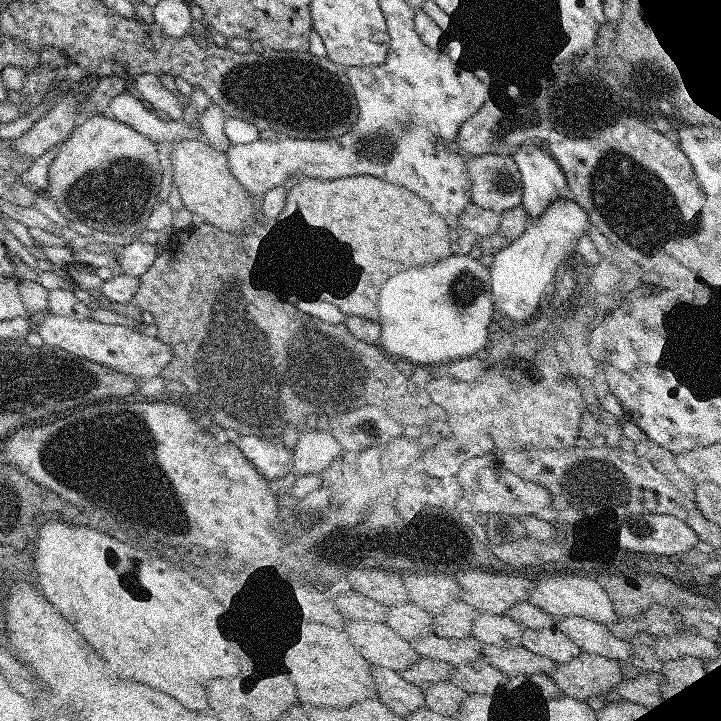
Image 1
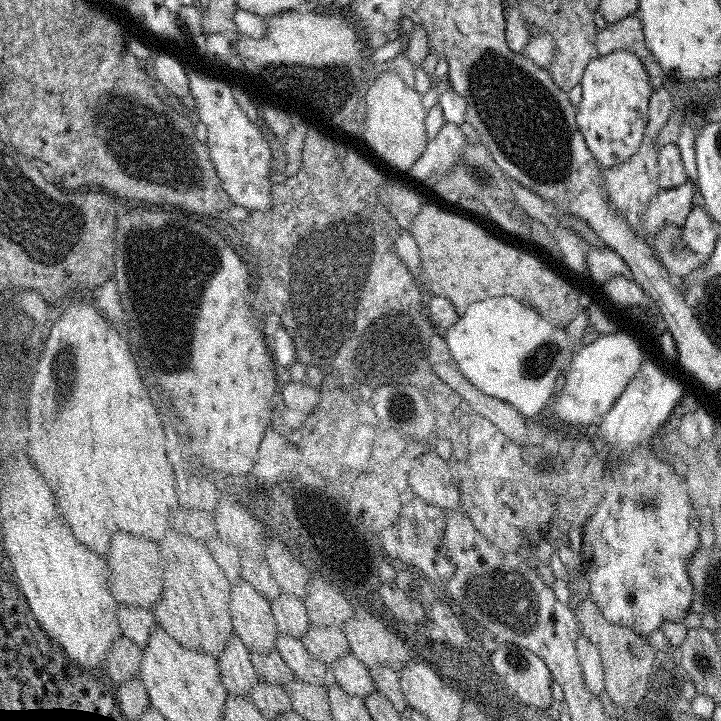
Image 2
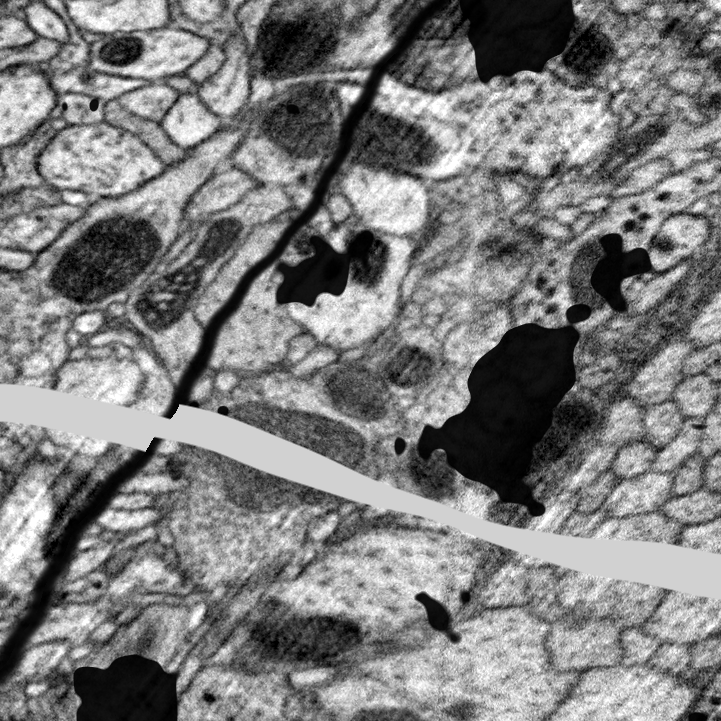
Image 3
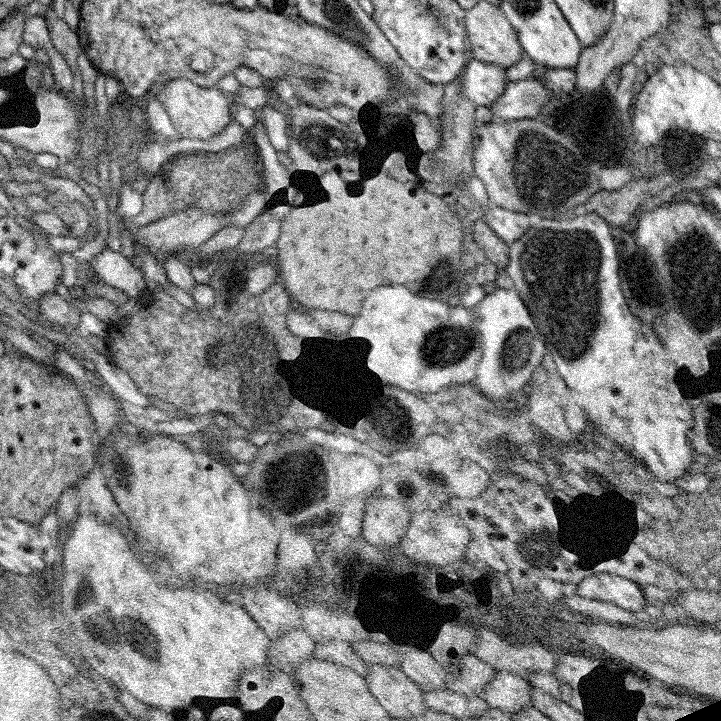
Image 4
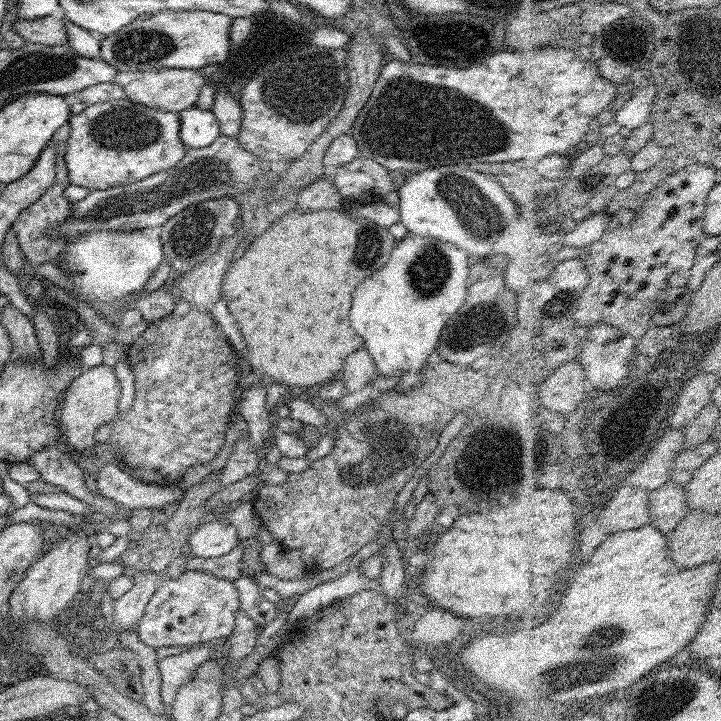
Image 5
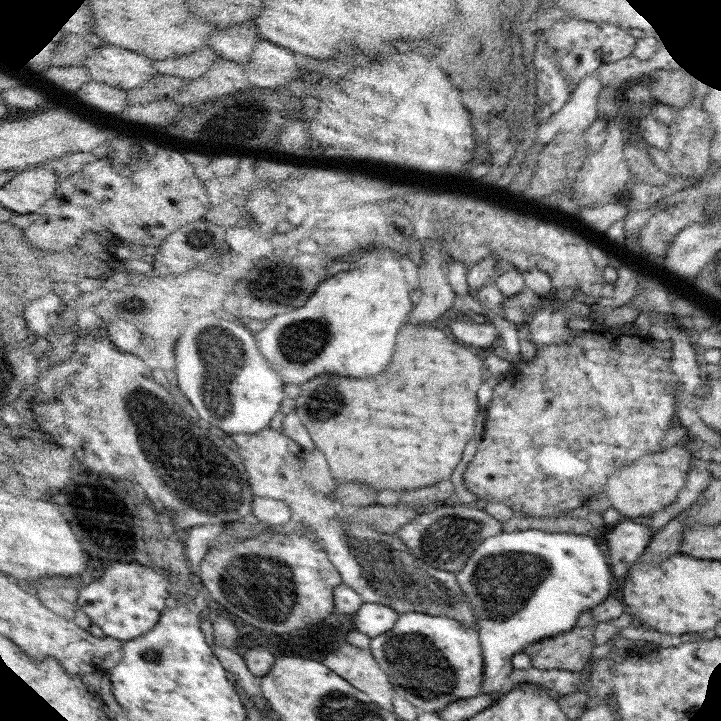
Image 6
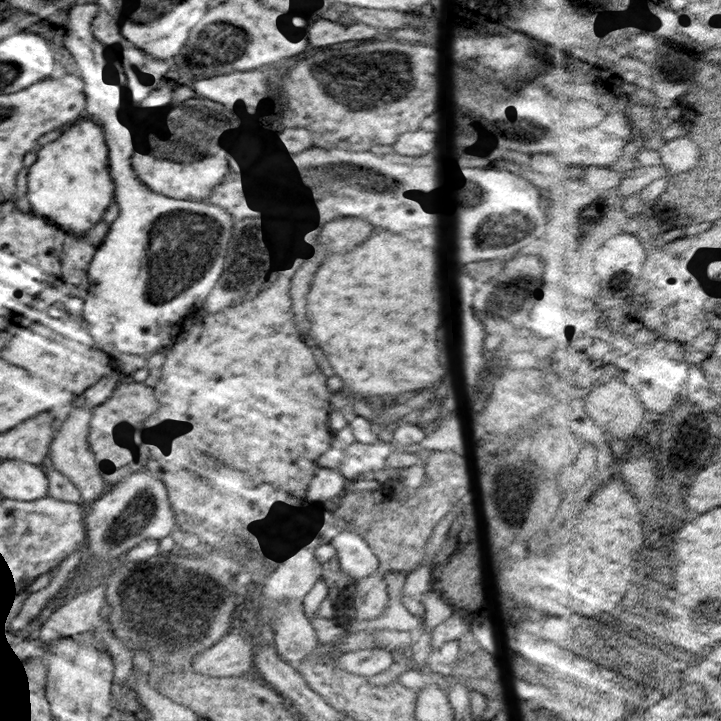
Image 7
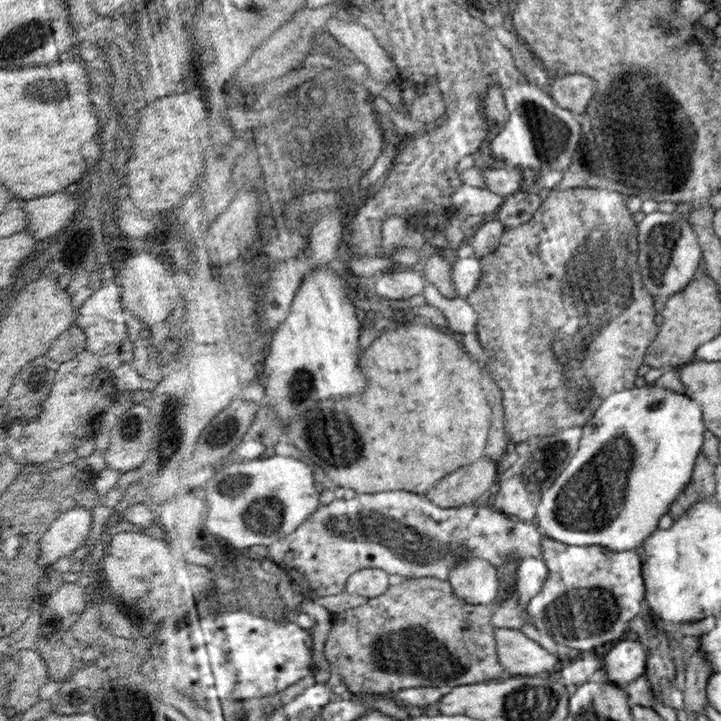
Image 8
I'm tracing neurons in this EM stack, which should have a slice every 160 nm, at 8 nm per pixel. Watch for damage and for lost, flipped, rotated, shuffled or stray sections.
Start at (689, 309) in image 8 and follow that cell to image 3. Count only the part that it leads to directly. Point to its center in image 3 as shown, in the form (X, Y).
(96, 389)

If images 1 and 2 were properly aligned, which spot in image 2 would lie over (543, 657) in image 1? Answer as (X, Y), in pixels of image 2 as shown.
(358, 705)

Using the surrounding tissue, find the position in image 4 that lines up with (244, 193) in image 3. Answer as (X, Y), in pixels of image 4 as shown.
(464, 164)

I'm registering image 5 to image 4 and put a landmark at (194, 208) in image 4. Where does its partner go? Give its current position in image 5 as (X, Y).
(202, 430)

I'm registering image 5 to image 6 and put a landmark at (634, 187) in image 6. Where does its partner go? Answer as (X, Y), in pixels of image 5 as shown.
(294, 654)

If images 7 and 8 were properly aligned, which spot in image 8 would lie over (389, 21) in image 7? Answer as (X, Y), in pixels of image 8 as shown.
(375, 704)

